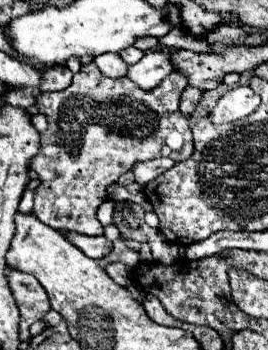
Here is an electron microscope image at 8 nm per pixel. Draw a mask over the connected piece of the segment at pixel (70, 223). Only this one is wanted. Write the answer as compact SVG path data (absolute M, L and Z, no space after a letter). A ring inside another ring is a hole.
M82 63L82 69L74 75L72 85L58 93L42 93L36 99L40 113L48 117L48 129L40 137L40 153L32 159L30 169L40 177L40 187L36 189L34 215L60 233L80 233L80 235L102 235L102 225L96 219L96 209L108 199L106 189L118 181L136 161L148 161L156 157L172 157L174 161L188 159L194 151L190 115L180 111L180 95L186 89L186 75L174 71L158 87L144 91L128 77L110 79L102 75L96 63Z

